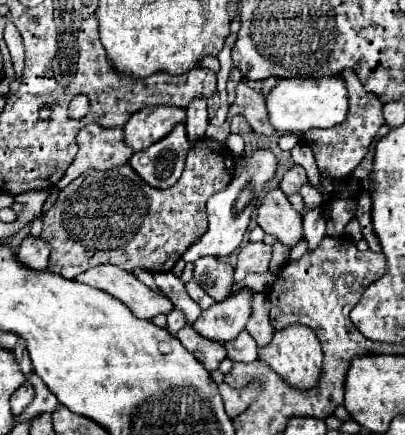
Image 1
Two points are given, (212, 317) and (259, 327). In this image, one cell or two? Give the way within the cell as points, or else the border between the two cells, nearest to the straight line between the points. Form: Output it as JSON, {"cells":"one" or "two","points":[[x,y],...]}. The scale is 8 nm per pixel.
{"cells":"two","points":[[245,330],[245,326],[247,326],[252,316],[252,303],[255,294]]}

